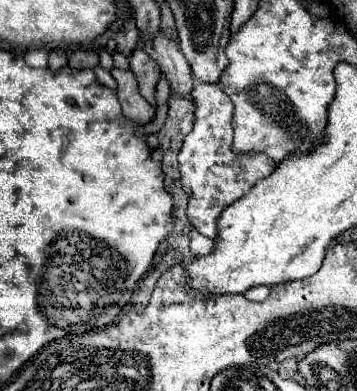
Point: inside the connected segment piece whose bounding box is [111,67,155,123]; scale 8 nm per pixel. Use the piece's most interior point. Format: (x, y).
(135, 108)

